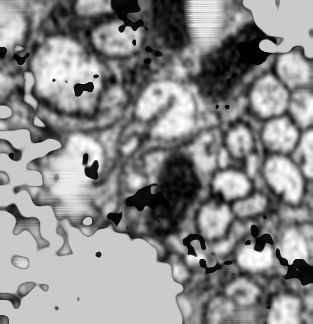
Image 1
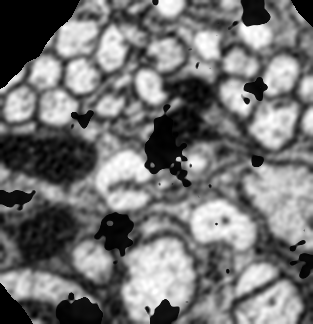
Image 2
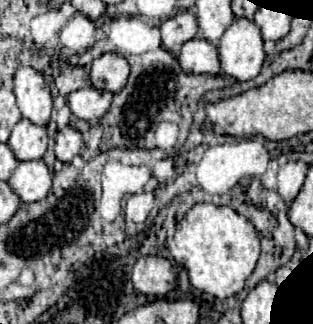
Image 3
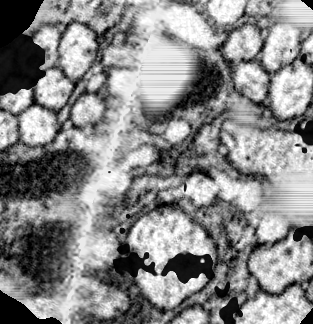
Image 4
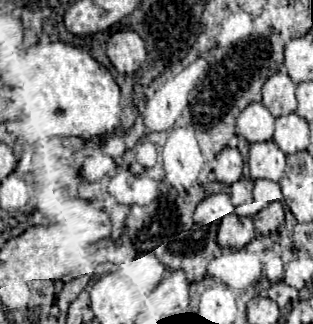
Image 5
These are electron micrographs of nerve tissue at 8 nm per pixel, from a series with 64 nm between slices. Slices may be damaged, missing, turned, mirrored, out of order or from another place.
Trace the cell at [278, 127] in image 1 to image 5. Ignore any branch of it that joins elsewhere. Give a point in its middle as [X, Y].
[268, 161]

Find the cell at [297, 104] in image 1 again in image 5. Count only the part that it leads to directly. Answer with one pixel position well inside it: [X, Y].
[292, 130]

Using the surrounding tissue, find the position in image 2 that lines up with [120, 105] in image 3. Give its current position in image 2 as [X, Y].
[177, 107]

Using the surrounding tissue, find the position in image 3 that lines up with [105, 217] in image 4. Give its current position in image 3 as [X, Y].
[140, 240]

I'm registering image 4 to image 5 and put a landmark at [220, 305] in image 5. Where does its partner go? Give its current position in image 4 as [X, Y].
[219, 3]

